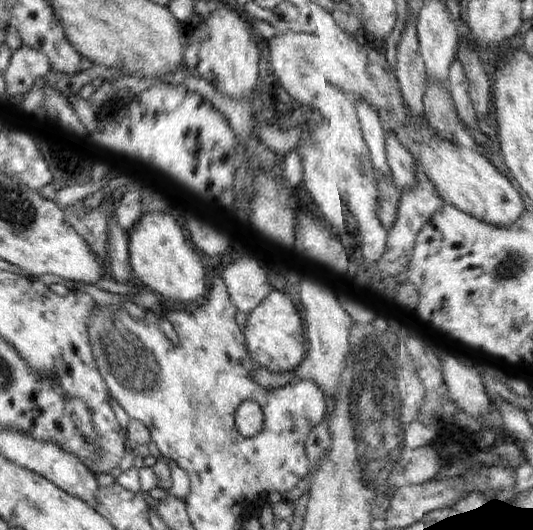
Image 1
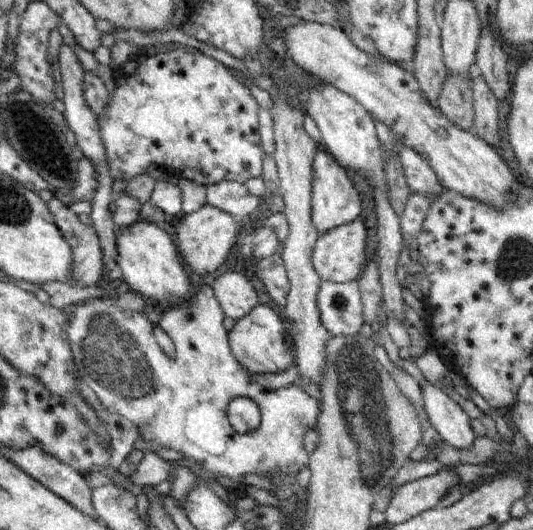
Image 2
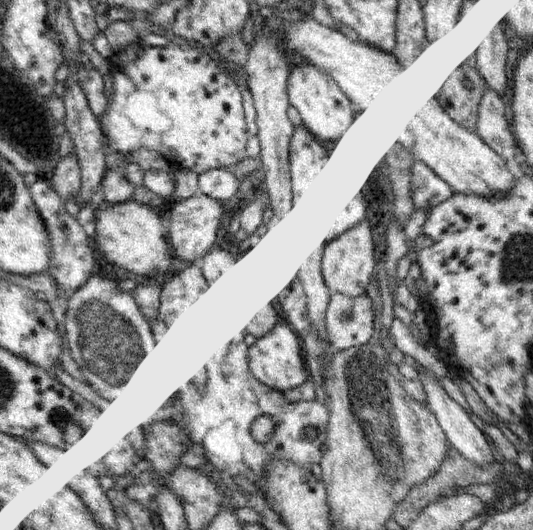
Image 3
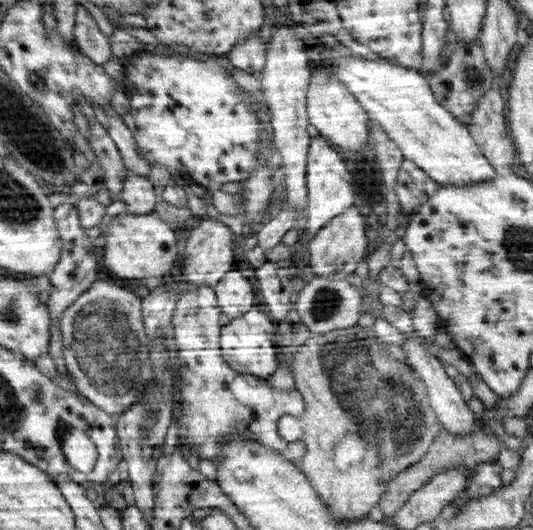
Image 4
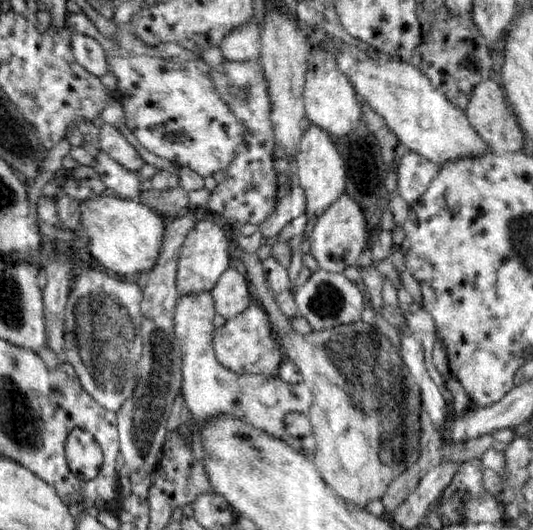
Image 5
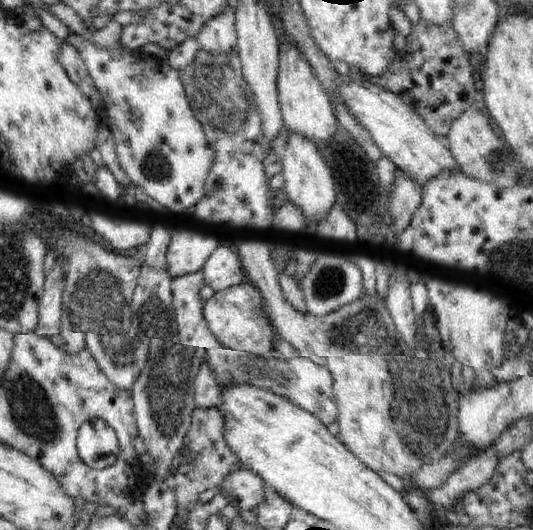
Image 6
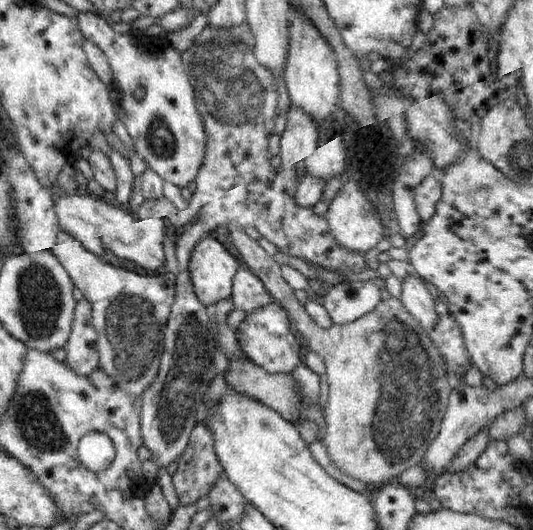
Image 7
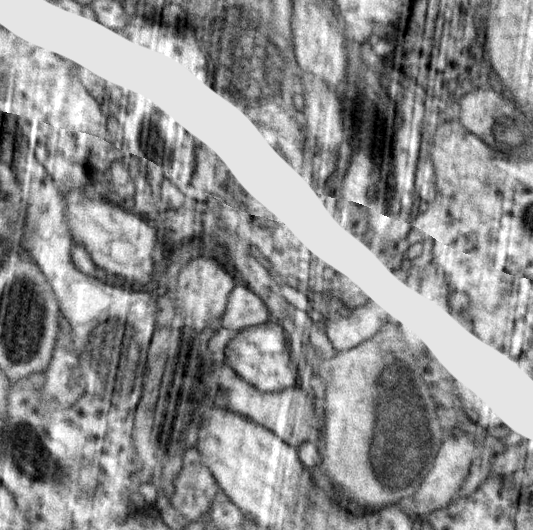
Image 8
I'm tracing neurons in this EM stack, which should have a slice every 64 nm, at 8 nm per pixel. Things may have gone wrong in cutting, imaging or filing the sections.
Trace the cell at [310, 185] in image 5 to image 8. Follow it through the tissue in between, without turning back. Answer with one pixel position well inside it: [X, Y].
[323, 109]

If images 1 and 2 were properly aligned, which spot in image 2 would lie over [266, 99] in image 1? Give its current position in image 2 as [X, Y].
[276, 74]

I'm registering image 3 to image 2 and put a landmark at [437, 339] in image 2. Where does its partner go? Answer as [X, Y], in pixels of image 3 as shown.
[437, 344]

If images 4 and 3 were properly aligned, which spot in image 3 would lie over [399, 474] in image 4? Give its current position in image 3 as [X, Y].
[415, 486]

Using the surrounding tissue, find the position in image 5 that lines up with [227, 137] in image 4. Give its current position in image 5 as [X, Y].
[221, 131]

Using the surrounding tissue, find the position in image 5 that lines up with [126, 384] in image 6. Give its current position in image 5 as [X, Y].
[112, 403]

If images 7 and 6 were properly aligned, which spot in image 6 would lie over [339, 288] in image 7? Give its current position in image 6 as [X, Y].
[328, 272]

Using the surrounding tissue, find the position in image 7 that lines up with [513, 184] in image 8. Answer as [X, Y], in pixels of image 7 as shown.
[523, 211]

